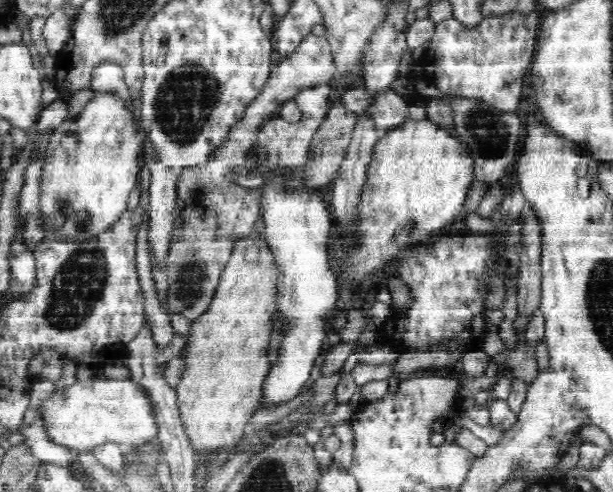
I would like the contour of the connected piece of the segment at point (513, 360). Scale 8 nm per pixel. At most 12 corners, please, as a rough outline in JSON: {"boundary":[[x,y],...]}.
{"boundary":[[516,333],[518,346],[504,349],[503,364],[528,387],[541,371],[536,346]]}

